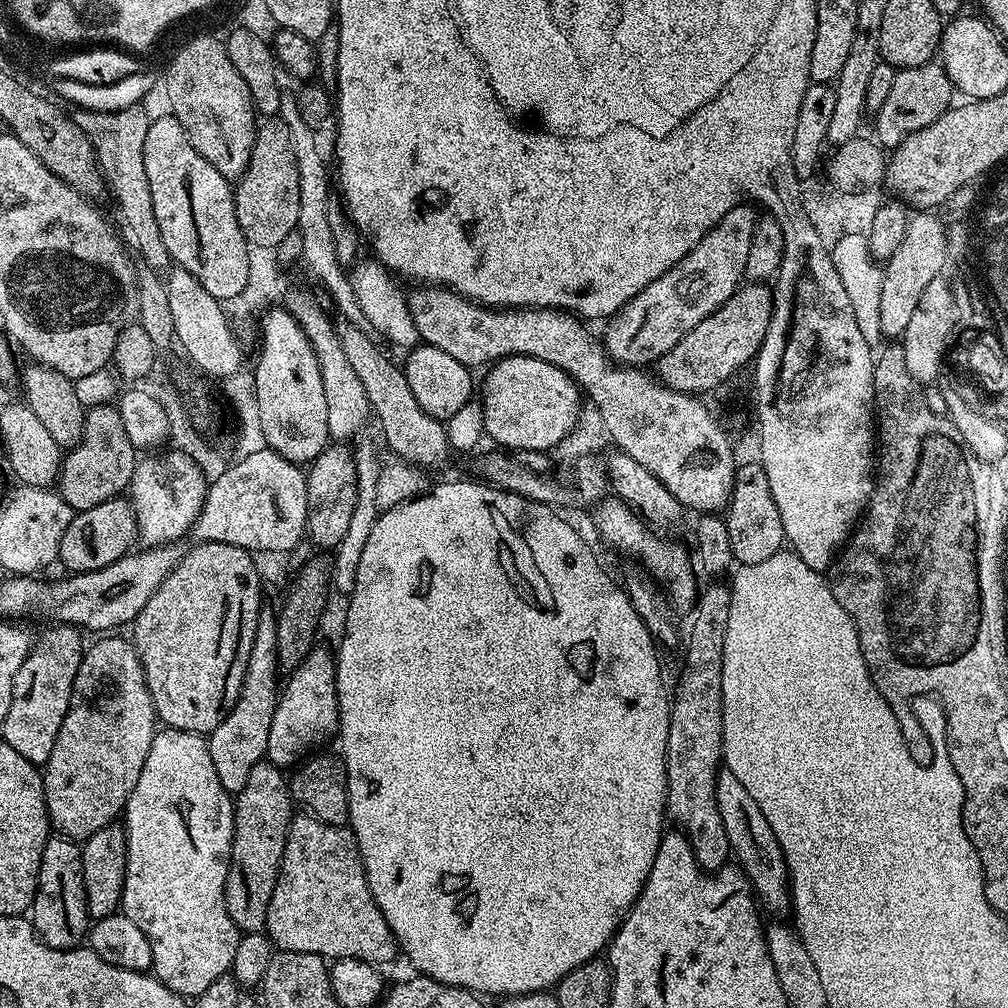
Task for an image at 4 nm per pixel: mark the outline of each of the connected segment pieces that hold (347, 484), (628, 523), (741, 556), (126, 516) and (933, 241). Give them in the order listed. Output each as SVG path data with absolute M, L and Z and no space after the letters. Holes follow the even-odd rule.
M344 442L329 443L318 458L307 465L306 498L308 499L307 539L313 540L320 548L335 550L342 538L346 538L346 529L350 527L350 517L354 515L354 506L358 489L356 486L356 457L353 449Z
M618 498L601 500L598 505L598 511L600 511L601 538L614 551L621 552L624 556L633 556L634 559L641 560L644 563L645 570L649 572L645 573L663 589L671 603L673 600L681 610L691 608L696 599L698 583L696 584L697 573L694 571L689 549L687 552L680 544L667 544L664 541L667 539L653 534L648 525L627 504L622 503ZM688 556L690 561L688 561ZM692 568L694 573L692 573Z
M741 463L734 474L734 490L724 516L726 531L730 533L730 550L737 565L766 562L778 554L786 544L782 530L782 518L778 518L778 506L774 494L770 494L770 482L760 463Z
M127 499L107 500L85 512L76 512L70 526L62 534L59 563L64 563L69 573L93 572L118 562L133 551L136 540L135 513Z
M924 210L913 215L906 226L906 238L902 238L902 246L894 250L894 254L883 265L882 299L878 306L881 315L882 337L903 337L910 317L918 307L922 293L934 278L945 270L944 263L950 260L950 236L944 233L944 224L931 211Z

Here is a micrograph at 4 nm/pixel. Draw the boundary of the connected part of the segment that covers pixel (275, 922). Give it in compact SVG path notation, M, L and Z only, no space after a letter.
M296 814L293 815L288 833L286 834L286 846L284 853L280 859L280 869L276 875L274 882L274 894L270 898L270 906L266 914L266 922L264 923L265 929L269 938L272 939L273 945L282 952L305 952L306 954L318 954L329 961L345 960L346 958L354 958L361 960L367 964L375 964L377 966L385 966L391 962L395 956L398 956L398 945L396 942L396 935L390 930L390 926L386 922L386 918L382 914L382 910L378 910L378 902L374 902L374 898L370 894L370 886L366 882L366 874L362 866L362 858L360 851L356 845L356 839L351 834L347 827L336 827L327 824L326 821L320 821L316 816L309 814Z

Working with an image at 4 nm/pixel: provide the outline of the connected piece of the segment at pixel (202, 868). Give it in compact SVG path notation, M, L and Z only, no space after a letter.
M167 726L161 727L150 742L150 754L146 754L142 774L138 774L138 782L134 782L134 790L128 796L127 802L124 803L122 827L126 838L126 878L120 899L120 908L122 914L126 918L130 918L130 922L134 922L134 926L138 926L138 930L142 930L142 934L146 934L152 955L151 971L156 979L162 981L171 992L177 992L185 998L200 996L202 990L206 990L206 986L210 986L210 982L214 982L214 978L229 975L234 962L234 950L238 950L238 942L242 935L236 923L230 918L224 901L226 874L230 866L232 839L234 838L233 807L233 797L222 786L222 782L218 782L218 770L214 770L214 761L210 759L207 739L198 732L187 732Z

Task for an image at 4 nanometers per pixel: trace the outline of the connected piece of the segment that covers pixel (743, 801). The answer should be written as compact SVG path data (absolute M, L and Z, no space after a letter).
M727 770L716 774L716 801L718 814L722 814L722 826L726 826L728 847L734 853L734 860L740 871L752 885L757 901L763 907L765 904L772 912L787 913L792 907L792 890L786 858L778 846L778 838L774 838L774 830L770 830L770 822L762 818L758 802L750 798L746 786L742 786L742 782L738 782L738 778L734 778L734 774Z

